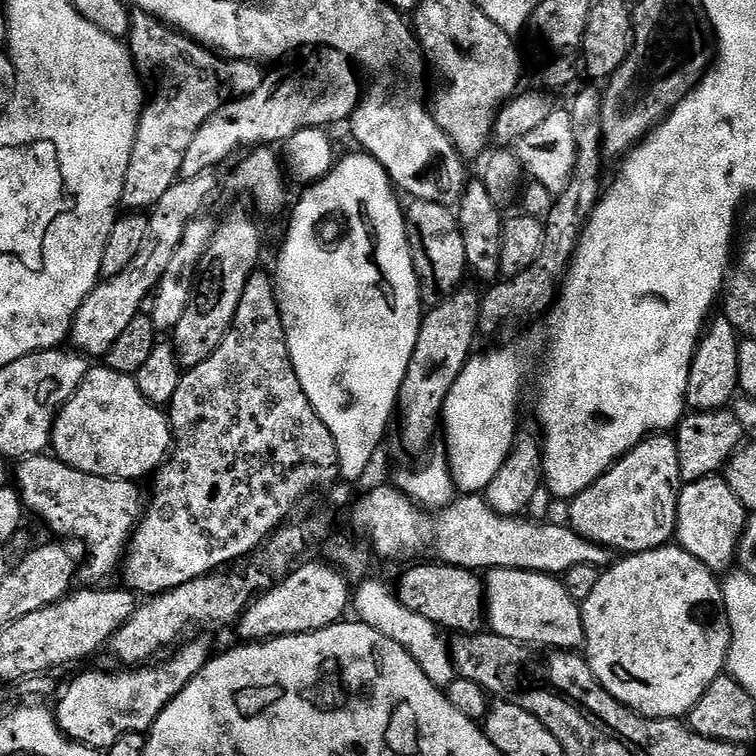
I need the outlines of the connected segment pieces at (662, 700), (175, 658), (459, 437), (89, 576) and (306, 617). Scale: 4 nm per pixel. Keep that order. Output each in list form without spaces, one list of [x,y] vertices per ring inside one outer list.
[[[665,546],[663,548],[655,548],[649,552],[628,554],[621,560],[624,560],[621,564],[619,562],[613,563],[607,570],[601,571],[598,586],[594,586],[593,592],[590,593],[590,598],[586,598],[582,602],[584,644],[586,649],[588,648],[588,652],[586,651],[588,664],[592,667],[592,673],[595,674],[598,683],[618,703],[626,705],[633,712],[638,712],[642,716],[657,720],[687,717],[688,711],[696,705],[698,698],[702,698],[702,694],[706,694],[710,682],[714,682],[714,678],[722,675],[728,663],[728,647],[730,646],[732,635],[728,625],[728,615],[724,609],[724,589],[721,581],[705,564],[698,562],[698,558],[694,558],[689,552],[685,552],[679,546]]]
[[[192,638],[181,643],[175,651],[165,655],[159,662],[149,662],[143,666],[128,666],[120,670],[124,672],[82,673],[65,690],[60,705],[54,708],[54,715],[60,729],[69,740],[77,740],[87,748],[101,750],[114,746],[114,742],[118,742],[122,734],[147,733],[154,726],[154,722],[162,714],[165,706],[212,659],[214,649],[206,641],[196,639],[200,638]]]
[[[508,344],[489,352],[473,355],[462,370],[454,390],[446,398],[442,417],[442,436],[448,439],[448,469],[452,471],[453,485],[464,494],[480,494],[494,482],[494,474],[502,470],[502,462],[516,441],[516,403],[524,388],[528,360]]]
[[[41,454],[39,456],[28,456],[19,461],[14,468],[14,487],[24,499],[24,507],[29,513],[32,512],[53,532],[53,537],[73,536],[76,540],[84,543],[84,548],[88,551],[88,556],[92,561],[88,565],[83,565],[82,580],[88,586],[100,586],[112,575],[117,575],[121,567],[124,554],[128,551],[128,541],[131,540],[136,525],[140,523],[146,507],[146,500],[140,497],[139,483],[130,480],[111,480],[102,478],[94,474],[86,474],[82,470],[74,470],[66,466],[61,460],[56,459],[52,454]]]
[[[325,562],[318,564],[304,564],[293,567],[287,576],[263,594],[257,595],[252,603],[244,609],[238,621],[240,628],[240,640],[244,642],[263,642],[278,636],[297,636],[303,632],[317,632],[328,628],[332,624],[339,624],[345,619],[344,611],[350,608],[350,587],[344,580],[339,569]]]

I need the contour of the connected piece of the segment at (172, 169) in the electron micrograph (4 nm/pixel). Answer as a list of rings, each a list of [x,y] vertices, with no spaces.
[[[132,12],[126,43],[137,65],[160,79],[156,93],[153,96],[151,93],[140,113],[134,150],[130,154],[130,166],[126,166],[120,199],[129,213],[144,214],[162,202],[166,190],[176,184],[182,162],[186,159],[186,150],[190,150],[194,134],[202,130],[202,122],[206,122],[206,118],[215,114],[225,102],[258,90],[266,76],[260,73],[259,63],[227,59],[183,32],[163,24],[148,12]]]

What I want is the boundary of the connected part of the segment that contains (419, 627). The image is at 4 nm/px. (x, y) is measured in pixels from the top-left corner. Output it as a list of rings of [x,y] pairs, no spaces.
[[[375,578],[362,581],[354,592],[354,612],[355,608],[360,615],[357,616],[359,623],[368,624],[374,630],[386,634],[386,638],[398,642],[398,646],[405,648],[410,658],[414,658],[414,662],[422,666],[422,674],[426,674],[430,682],[434,682],[439,688],[447,689],[448,684],[456,680],[452,653],[446,640],[440,637],[441,629],[426,618],[422,618],[422,614],[414,614],[414,610],[406,610],[406,606],[402,606],[402,602],[396,597],[391,583],[383,584]]]

